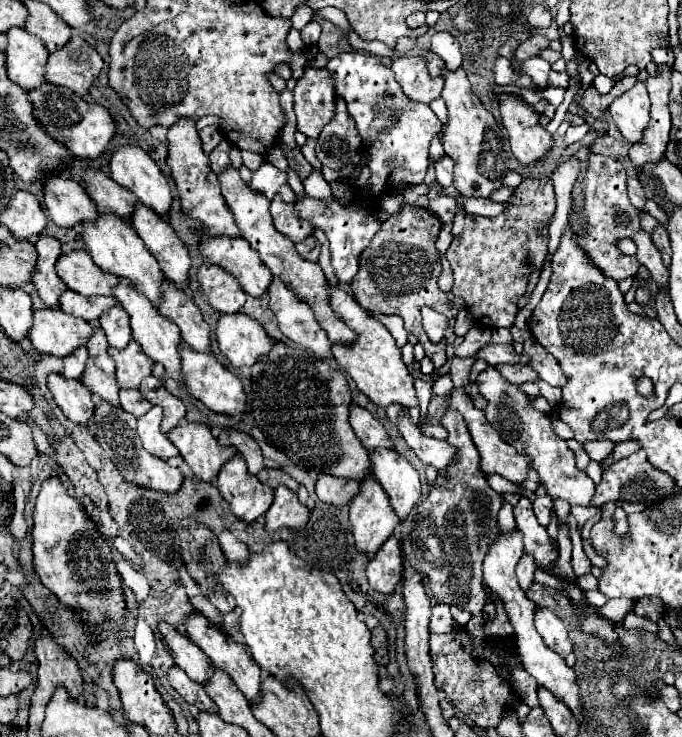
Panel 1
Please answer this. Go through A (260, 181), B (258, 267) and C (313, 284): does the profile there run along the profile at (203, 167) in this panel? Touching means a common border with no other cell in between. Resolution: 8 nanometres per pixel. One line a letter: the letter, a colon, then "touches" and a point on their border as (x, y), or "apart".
A: apart
B: touches (221, 235)
C: touches (228, 206)

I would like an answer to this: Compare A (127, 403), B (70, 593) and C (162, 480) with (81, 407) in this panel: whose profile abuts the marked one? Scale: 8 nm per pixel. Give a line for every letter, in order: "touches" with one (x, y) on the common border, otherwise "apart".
A: apart
B: apart
C: touches (93, 409)

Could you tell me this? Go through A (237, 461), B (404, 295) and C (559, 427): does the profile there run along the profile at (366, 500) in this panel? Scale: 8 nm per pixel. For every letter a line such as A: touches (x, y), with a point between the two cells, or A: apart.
A: apart
B: apart
C: apart

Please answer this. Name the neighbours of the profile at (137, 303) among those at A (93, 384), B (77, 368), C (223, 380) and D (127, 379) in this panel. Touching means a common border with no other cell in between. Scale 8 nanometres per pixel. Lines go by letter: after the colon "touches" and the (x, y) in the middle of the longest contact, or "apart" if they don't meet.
A: apart
B: apart
C: touches (180, 360)
D: touches (144, 351)

